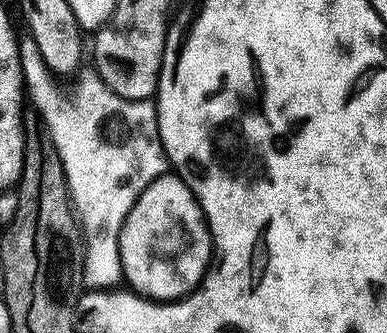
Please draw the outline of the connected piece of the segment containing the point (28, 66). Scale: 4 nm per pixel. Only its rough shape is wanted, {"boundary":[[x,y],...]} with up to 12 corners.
{"boundary":[[34,40],[24,84],[84,241],[83,281],[124,280],[118,245],[168,168],[150,100],[94,70],[65,96]]}

